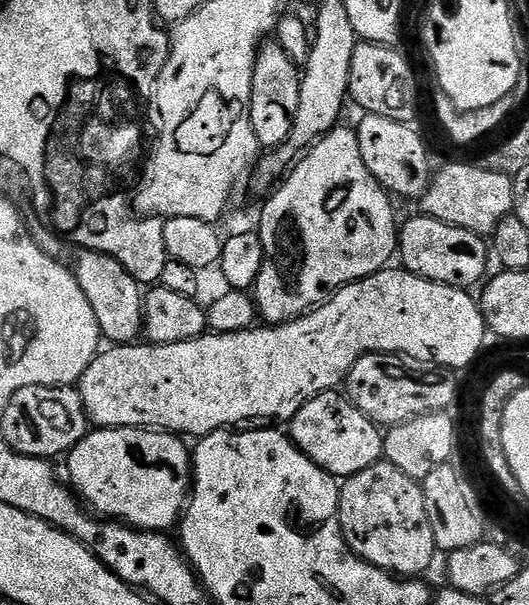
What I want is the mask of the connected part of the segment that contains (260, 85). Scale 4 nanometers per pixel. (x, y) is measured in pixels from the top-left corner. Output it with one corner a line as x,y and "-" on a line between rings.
276,41
263,42
258,48
256,65
252,69
252,93
250,94
250,124
252,133
256,133
259,148
277,149
287,143
300,109
300,85
303,72
280,49

